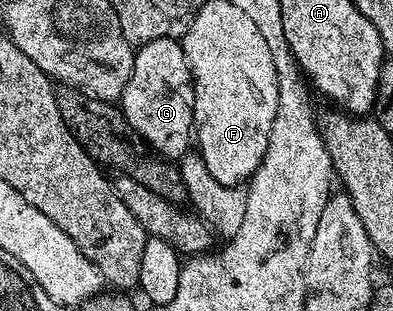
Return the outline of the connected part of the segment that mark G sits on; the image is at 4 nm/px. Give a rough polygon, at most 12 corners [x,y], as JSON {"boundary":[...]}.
{"boundary":[[180,40],[136,49],[119,107],[158,156],[195,136]]}

